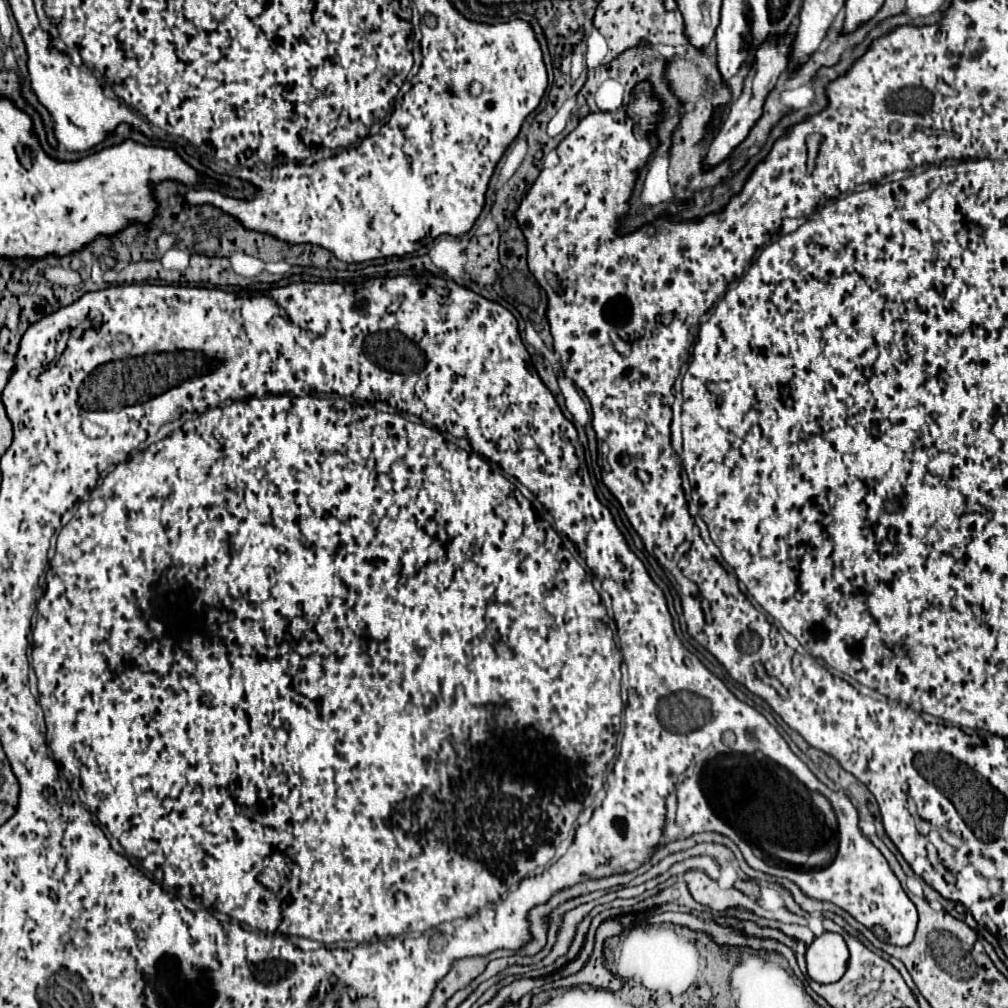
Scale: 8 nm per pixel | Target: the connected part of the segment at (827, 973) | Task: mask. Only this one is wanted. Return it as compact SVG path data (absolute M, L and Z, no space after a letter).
M823 933L807 947L807 973L817 983L835 983L847 969L849 949L839 933Z

